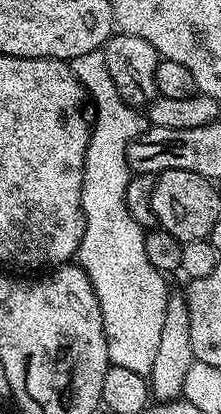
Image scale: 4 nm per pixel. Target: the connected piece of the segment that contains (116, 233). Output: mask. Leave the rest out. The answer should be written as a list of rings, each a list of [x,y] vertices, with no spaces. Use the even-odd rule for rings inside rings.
[[[101,50],[80,54],[69,63],[73,74],[81,82],[83,91],[87,93],[90,103],[93,105],[91,137],[87,143],[83,185],[81,186],[85,234],[81,238],[77,263],[85,270],[85,274],[97,294],[97,302],[101,306],[108,361],[117,366],[125,366],[125,370],[133,370],[133,374],[148,377],[160,341],[169,289],[167,289],[168,277],[155,269],[153,263],[149,262],[148,255],[145,254],[144,228],[137,222],[133,222],[133,214],[129,214],[129,210],[125,206],[125,190],[133,175],[127,164],[127,148],[144,132],[145,116],[140,109],[127,104],[125,98],[121,98],[121,94],[117,94],[117,86],[113,86],[113,77],[109,74],[109,65],[105,62],[105,54]]]

